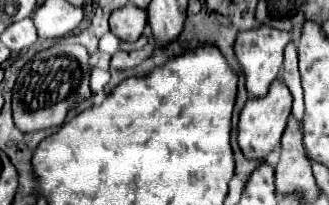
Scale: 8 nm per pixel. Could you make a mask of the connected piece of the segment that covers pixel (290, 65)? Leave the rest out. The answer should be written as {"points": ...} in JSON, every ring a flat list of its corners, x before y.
{"points":[[289,43,285,49,285,63,283,63,281,79,285,81,285,85,289,87,293,95,293,115,301,123,303,121,303,89,301,89,299,69,297,69,297,49,293,43]]}

